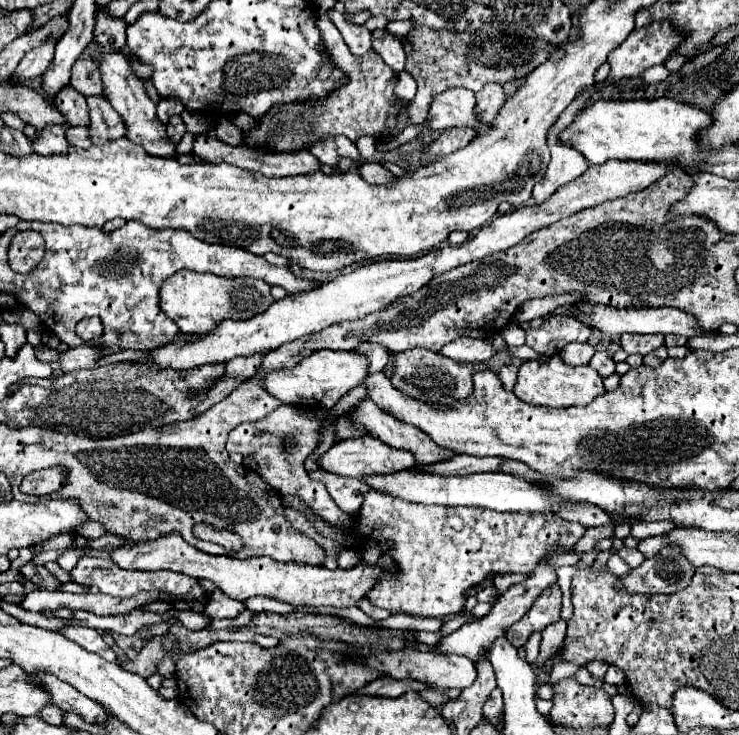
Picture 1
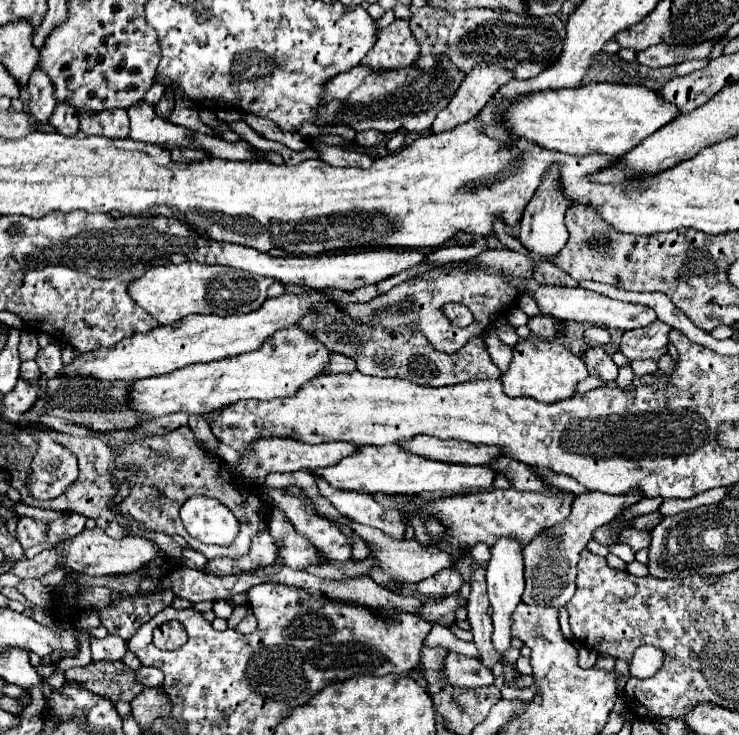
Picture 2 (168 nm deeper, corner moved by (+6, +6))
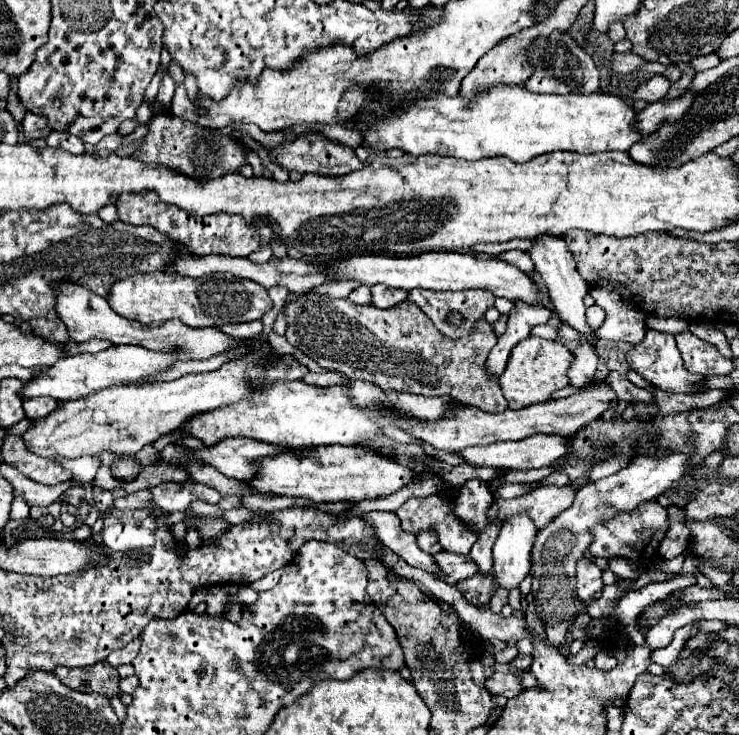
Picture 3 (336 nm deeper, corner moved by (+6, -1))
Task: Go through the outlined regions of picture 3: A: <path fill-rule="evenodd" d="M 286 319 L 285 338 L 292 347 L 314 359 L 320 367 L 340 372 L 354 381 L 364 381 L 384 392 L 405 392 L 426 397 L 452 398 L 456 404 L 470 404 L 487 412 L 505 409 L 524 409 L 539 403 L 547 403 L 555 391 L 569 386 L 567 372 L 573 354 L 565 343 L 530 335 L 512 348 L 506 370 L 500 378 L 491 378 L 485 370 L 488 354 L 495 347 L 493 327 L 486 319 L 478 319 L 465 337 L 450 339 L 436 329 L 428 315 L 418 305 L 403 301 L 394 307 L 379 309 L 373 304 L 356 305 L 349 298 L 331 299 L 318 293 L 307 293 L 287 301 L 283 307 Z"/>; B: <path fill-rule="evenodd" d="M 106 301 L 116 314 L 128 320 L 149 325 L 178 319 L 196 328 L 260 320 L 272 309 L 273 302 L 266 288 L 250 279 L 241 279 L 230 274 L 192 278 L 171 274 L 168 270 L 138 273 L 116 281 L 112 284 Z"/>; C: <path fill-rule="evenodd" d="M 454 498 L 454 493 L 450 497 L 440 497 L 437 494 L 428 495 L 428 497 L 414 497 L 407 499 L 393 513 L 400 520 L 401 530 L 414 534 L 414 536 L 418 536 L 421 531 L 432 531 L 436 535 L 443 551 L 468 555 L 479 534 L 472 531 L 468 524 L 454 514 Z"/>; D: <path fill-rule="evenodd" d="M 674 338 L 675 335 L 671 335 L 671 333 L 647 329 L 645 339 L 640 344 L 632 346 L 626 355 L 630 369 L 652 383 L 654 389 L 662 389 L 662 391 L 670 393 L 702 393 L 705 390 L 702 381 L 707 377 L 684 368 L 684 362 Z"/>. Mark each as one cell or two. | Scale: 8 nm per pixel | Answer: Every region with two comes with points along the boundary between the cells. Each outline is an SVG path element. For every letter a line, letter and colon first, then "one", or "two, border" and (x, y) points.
A: two, border (499, 378), (498, 384), (509, 407)
B: one
C: one
D: one

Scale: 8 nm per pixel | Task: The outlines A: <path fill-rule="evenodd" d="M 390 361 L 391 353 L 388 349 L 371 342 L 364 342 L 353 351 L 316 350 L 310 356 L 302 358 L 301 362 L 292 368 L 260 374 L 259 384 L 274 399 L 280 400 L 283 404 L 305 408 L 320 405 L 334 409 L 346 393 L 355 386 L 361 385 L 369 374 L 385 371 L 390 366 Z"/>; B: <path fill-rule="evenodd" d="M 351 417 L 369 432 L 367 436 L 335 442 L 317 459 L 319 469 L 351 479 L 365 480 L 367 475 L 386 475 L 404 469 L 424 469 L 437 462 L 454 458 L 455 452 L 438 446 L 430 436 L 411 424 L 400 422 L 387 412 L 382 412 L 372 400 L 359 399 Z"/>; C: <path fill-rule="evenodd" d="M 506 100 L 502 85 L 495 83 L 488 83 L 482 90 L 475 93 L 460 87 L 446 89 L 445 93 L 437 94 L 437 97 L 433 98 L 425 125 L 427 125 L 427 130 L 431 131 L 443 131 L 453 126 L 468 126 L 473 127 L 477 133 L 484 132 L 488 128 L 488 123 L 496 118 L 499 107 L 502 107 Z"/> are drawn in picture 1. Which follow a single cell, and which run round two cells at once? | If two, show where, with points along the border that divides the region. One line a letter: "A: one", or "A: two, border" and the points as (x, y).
A: two, border (353, 351), (360, 353), (367, 360), (367, 371), (369, 373)
B: two, border (368, 435), (372, 435), (397, 449), (409, 451), (414, 458), (415, 467)
C: two, border (475, 93), (473, 107), (475, 118), (478, 122), (487, 123)

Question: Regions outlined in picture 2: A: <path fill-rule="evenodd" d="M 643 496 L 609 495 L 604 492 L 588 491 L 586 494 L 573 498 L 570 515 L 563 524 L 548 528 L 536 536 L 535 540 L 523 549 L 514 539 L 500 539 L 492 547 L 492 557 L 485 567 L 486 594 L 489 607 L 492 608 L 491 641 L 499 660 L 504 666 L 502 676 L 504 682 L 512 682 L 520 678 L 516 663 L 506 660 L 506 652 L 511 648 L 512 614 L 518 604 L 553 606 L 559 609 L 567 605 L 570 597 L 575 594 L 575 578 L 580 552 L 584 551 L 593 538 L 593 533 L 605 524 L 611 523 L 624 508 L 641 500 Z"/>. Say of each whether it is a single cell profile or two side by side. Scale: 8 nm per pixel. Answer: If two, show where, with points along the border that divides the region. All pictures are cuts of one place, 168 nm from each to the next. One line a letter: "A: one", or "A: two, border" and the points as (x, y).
A: two, border (522, 549), (524, 578), (524, 588), (520, 596), (522, 602)

